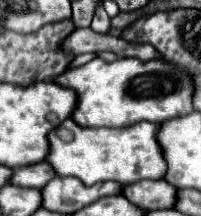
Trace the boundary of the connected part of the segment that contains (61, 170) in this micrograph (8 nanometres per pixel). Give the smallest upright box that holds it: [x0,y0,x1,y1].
[45,118,167,186]

